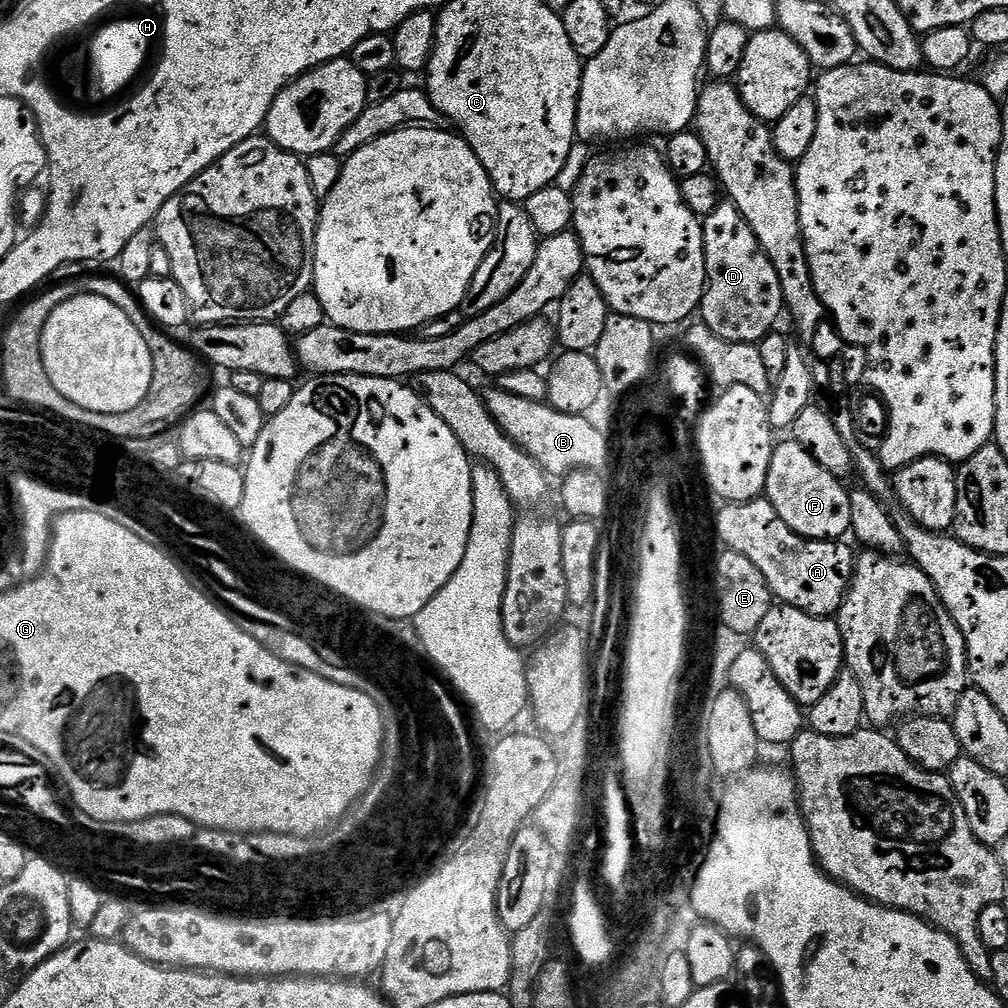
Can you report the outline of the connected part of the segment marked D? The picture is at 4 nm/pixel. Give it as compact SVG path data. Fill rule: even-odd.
M731 202L717 203L715 210L708 216L703 217L702 223L704 226L704 257L706 258L706 278L708 281L704 287L704 297L700 299L698 316L701 316L703 326L709 327L714 334L726 342L759 345L760 341L775 329L772 327L775 326L780 312L782 316L782 313L785 311L786 307L782 298L782 282L778 282L778 274L774 271L774 266L770 266L770 258L766 258L762 246L758 246L758 238L754 238L754 230L750 230L750 222L746 222L746 218L742 218L742 214L736 204Z

